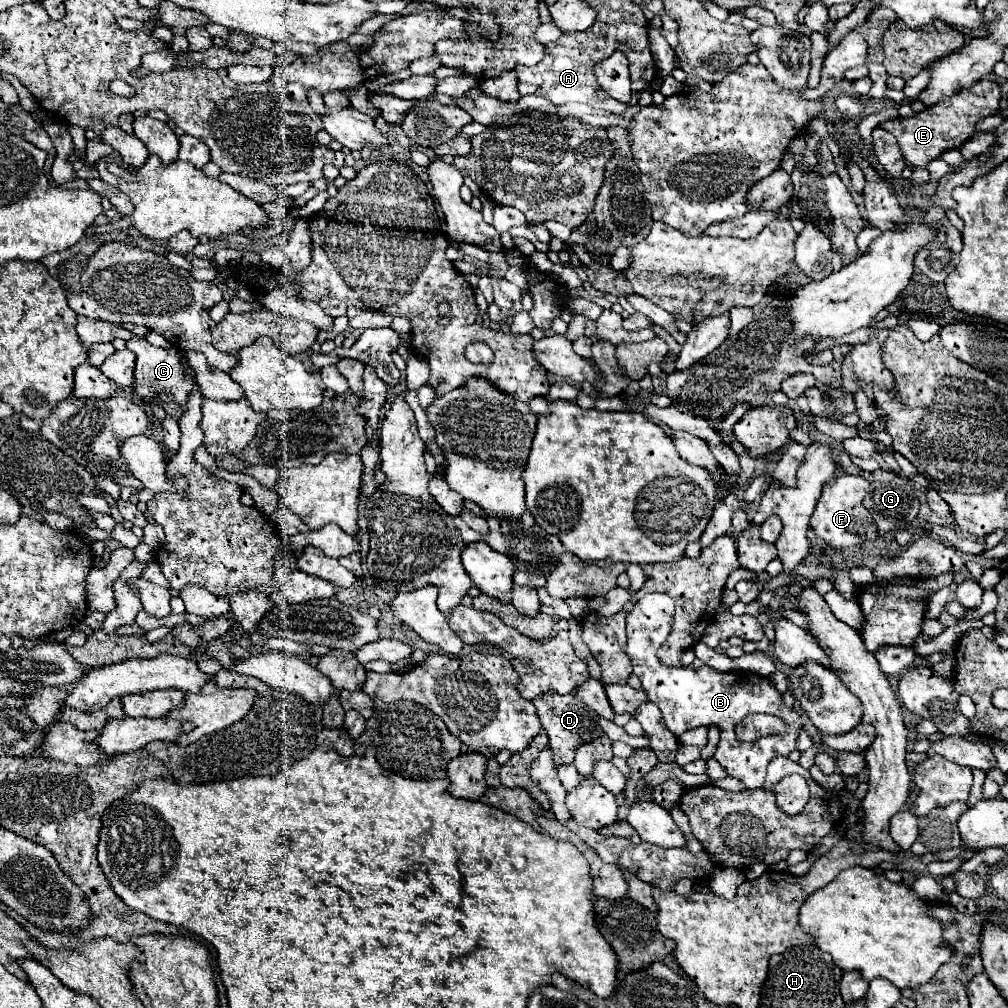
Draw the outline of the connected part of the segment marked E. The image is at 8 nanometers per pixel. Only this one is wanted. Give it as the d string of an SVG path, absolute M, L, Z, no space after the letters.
M982 79L982 81L976 81L968 89L960 89L956 95L948 99L940 99L940 103L926 107L922 113L916 113L908 119L902 119L902 117L890 119L890 121L880 123L880 127L890 131L898 139L900 151L910 169L926 167L932 159L940 157L942 151L958 149L962 147L962 143L974 137L978 133L976 131L978 121L982 121L988 115L994 115L1000 107L1000 99L1002 99L1000 83L992 79Z

